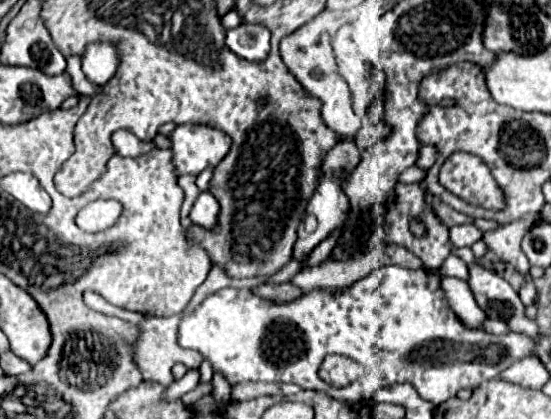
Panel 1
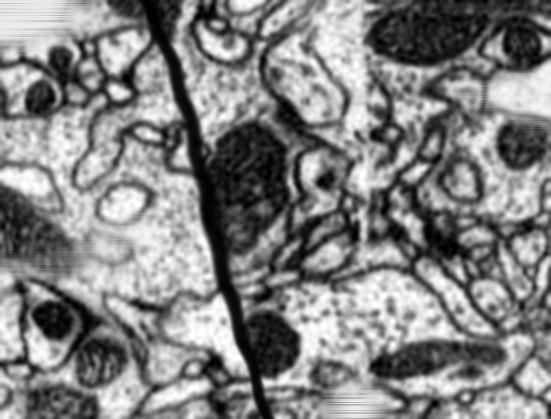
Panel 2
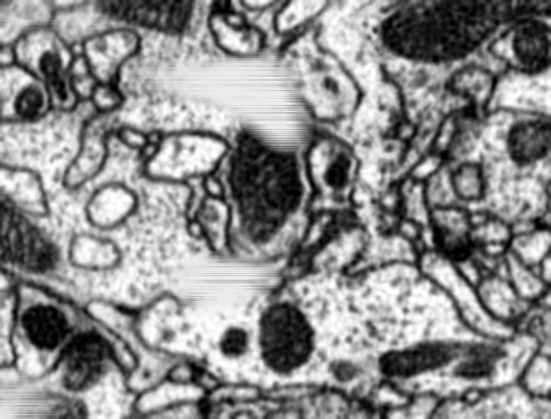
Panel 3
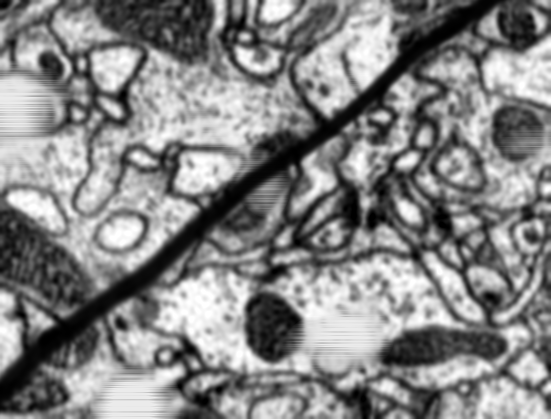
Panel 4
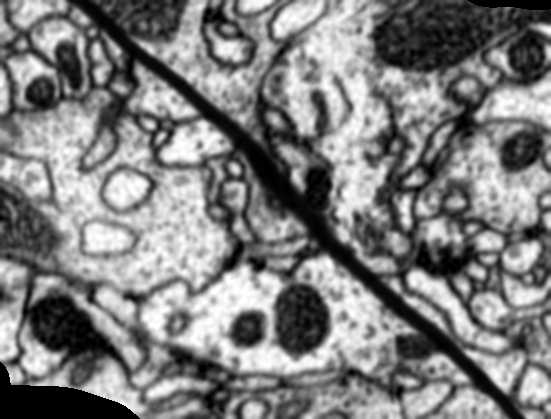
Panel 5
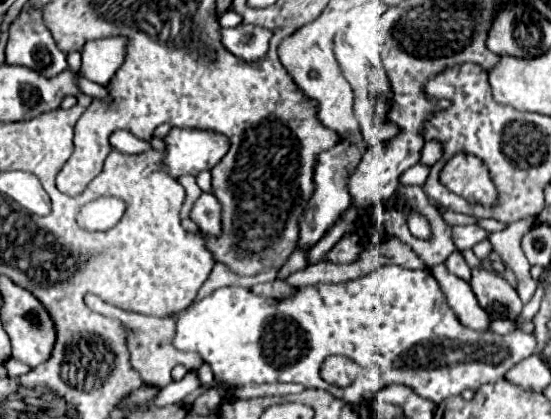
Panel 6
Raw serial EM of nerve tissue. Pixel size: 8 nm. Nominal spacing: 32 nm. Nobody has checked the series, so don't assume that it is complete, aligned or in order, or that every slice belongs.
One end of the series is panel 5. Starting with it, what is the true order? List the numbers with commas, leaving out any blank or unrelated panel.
5, 3, 2, 4, 6, 1

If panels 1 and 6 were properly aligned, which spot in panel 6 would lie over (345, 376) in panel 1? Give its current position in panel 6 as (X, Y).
(345, 376)

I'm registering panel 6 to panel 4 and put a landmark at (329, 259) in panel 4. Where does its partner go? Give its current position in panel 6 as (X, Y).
(342, 275)

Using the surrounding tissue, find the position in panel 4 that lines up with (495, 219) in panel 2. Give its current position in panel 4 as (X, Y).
(493, 207)

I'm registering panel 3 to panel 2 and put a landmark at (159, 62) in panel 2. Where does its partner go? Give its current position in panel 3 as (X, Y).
(142, 67)

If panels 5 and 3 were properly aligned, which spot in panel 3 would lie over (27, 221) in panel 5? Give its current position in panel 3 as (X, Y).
(16, 232)

